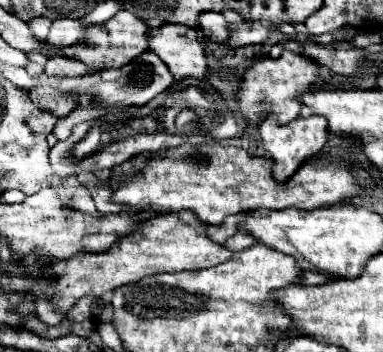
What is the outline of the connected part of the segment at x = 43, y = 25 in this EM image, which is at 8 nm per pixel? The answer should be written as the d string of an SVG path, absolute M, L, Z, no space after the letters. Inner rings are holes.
M38 17L38 19L34 19L34 21L30 23L30 31L32 31L32 37L36 37L38 41L46 39L50 25L52 25L52 23L50 23L48 19L44 19L44 17Z

